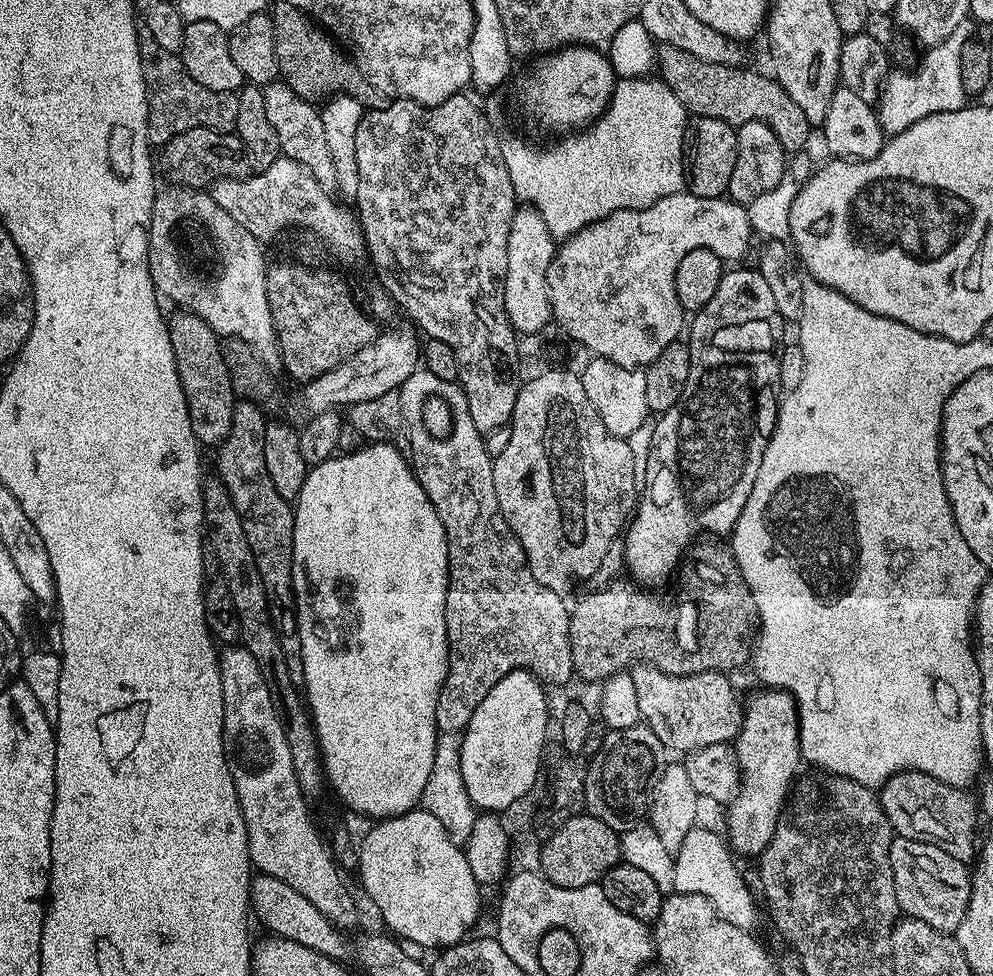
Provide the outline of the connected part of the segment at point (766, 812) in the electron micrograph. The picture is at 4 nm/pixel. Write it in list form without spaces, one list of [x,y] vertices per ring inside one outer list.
[[[760,690],[747,697],[744,721],[736,735],[736,764],[740,767],[740,789],[727,805],[728,832],[726,840],[733,853],[741,857],[759,857],[766,850],[774,830],[782,818],[788,787],[802,765],[800,755],[800,715],[796,700],[789,692]]]

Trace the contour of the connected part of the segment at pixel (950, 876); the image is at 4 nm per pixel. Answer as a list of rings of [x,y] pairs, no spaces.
[[[896,836],[890,846],[890,870],[894,874],[894,894],[905,917],[926,922],[939,932],[955,933],[966,914],[972,889],[972,873],[965,861],[938,850],[938,846]]]

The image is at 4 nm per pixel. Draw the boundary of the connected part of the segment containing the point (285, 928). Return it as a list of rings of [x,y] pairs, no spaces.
[[[264,873],[255,875],[252,879],[249,905],[255,919],[257,916],[261,924],[270,930],[269,933],[285,940],[296,941],[299,945],[332,959],[344,958],[343,936],[345,935],[331,924],[320,910],[315,909],[302,894],[281,879]]]

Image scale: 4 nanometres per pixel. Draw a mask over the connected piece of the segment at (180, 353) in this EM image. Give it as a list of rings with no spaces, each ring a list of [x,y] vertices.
[[[183,310],[173,311],[173,316],[167,317],[170,346],[174,346],[174,358],[178,366],[178,378],[182,382],[182,390],[186,394],[186,406],[190,414],[190,426],[194,430],[197,442],[202,446],[218,446],[230,434],[230,418],[234,418],[234,406],[238,403],[236,391],[230,382],[230,370],[226,370],[226,362],[222,358],[220,349],[221,337],[202,318],[193,312]]]

